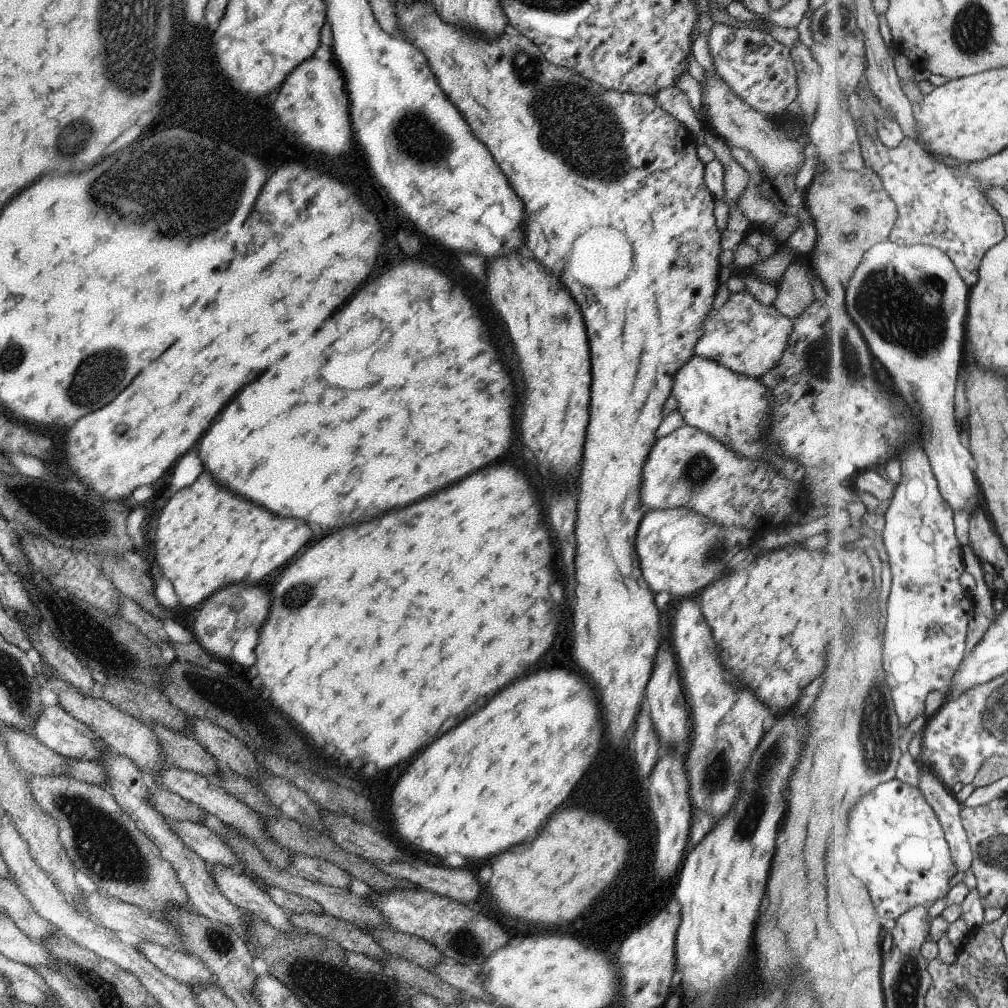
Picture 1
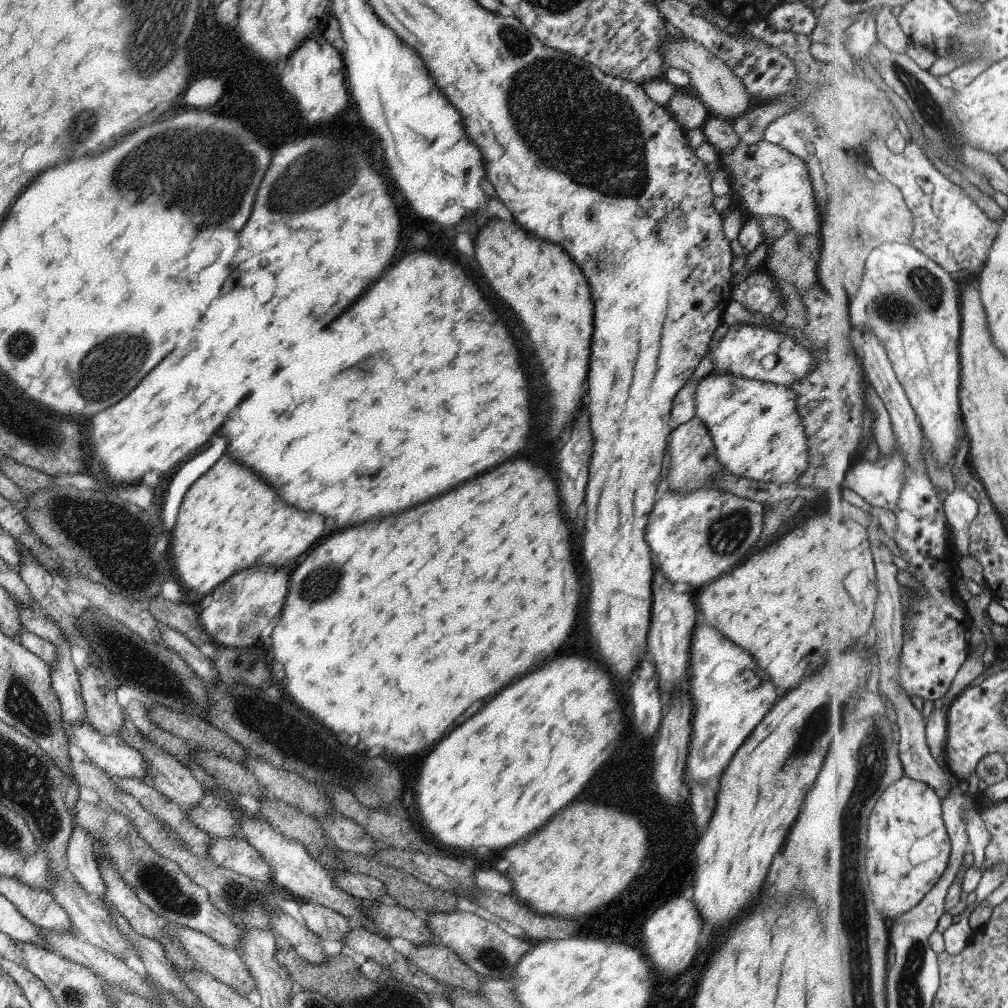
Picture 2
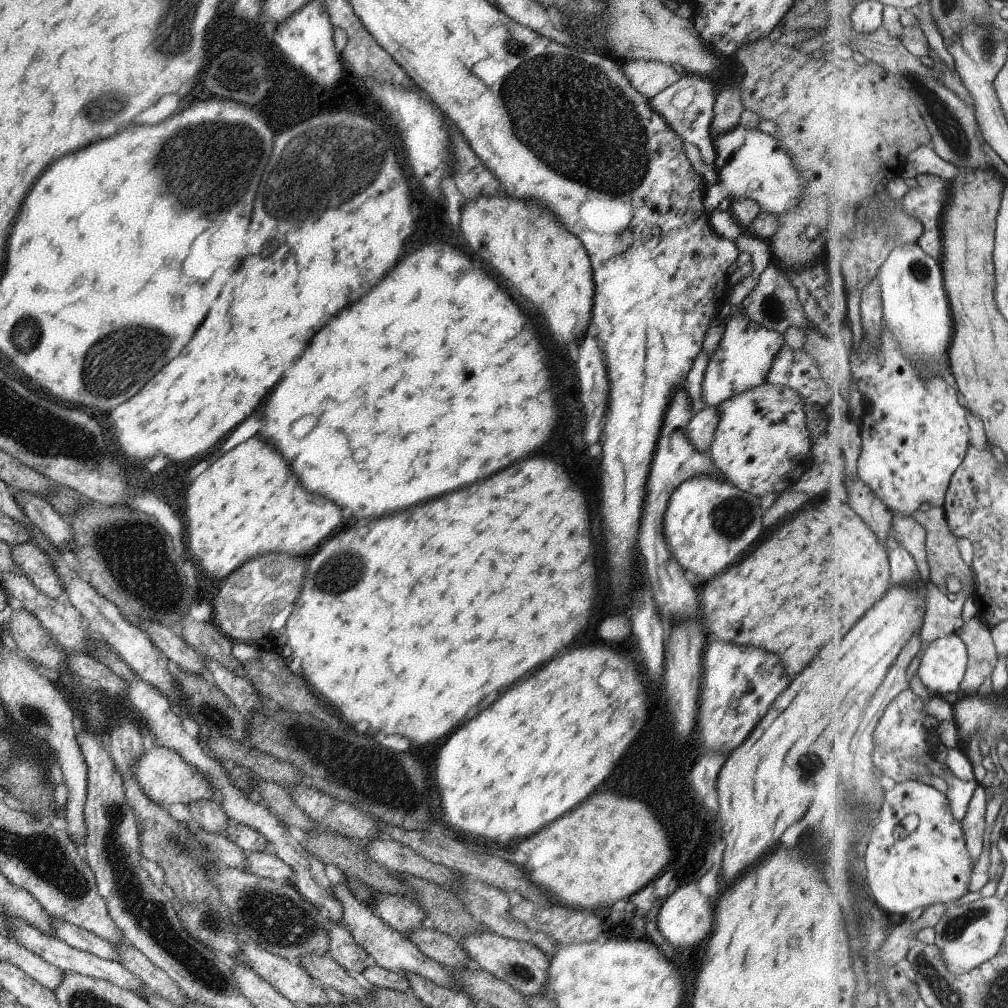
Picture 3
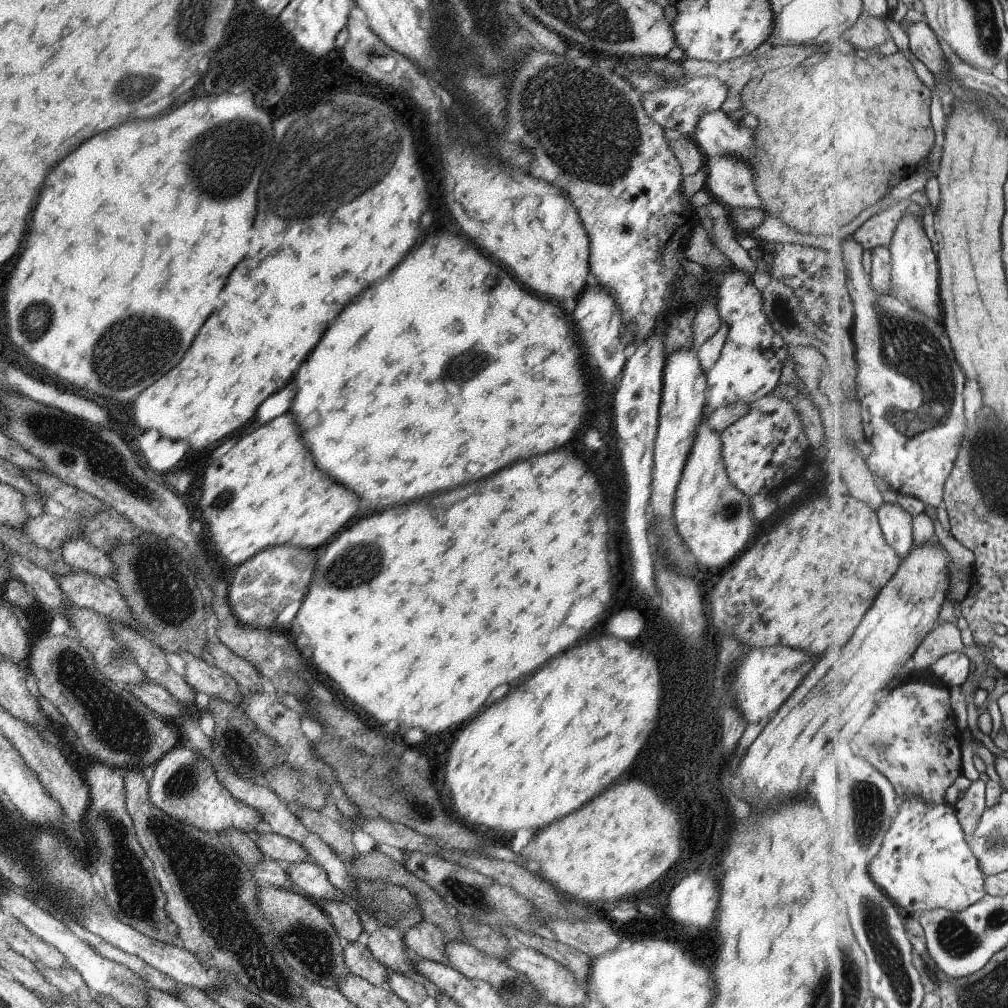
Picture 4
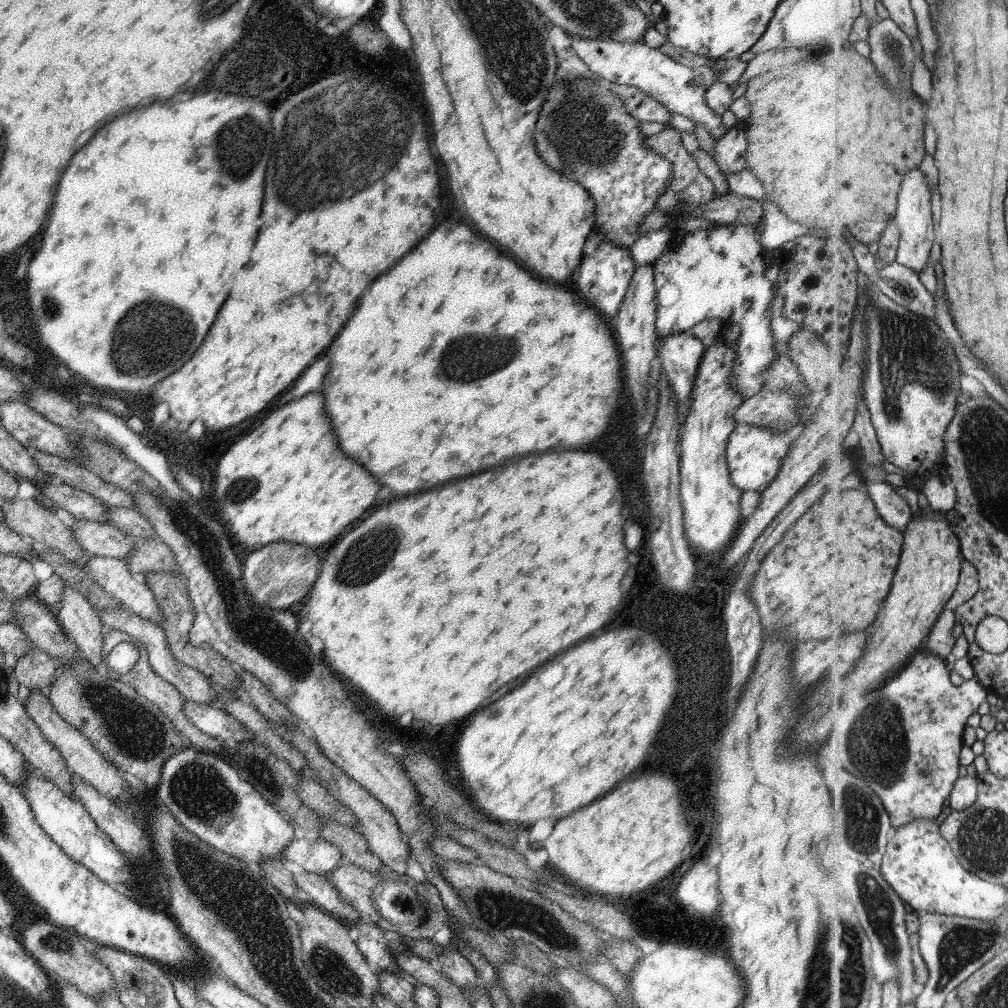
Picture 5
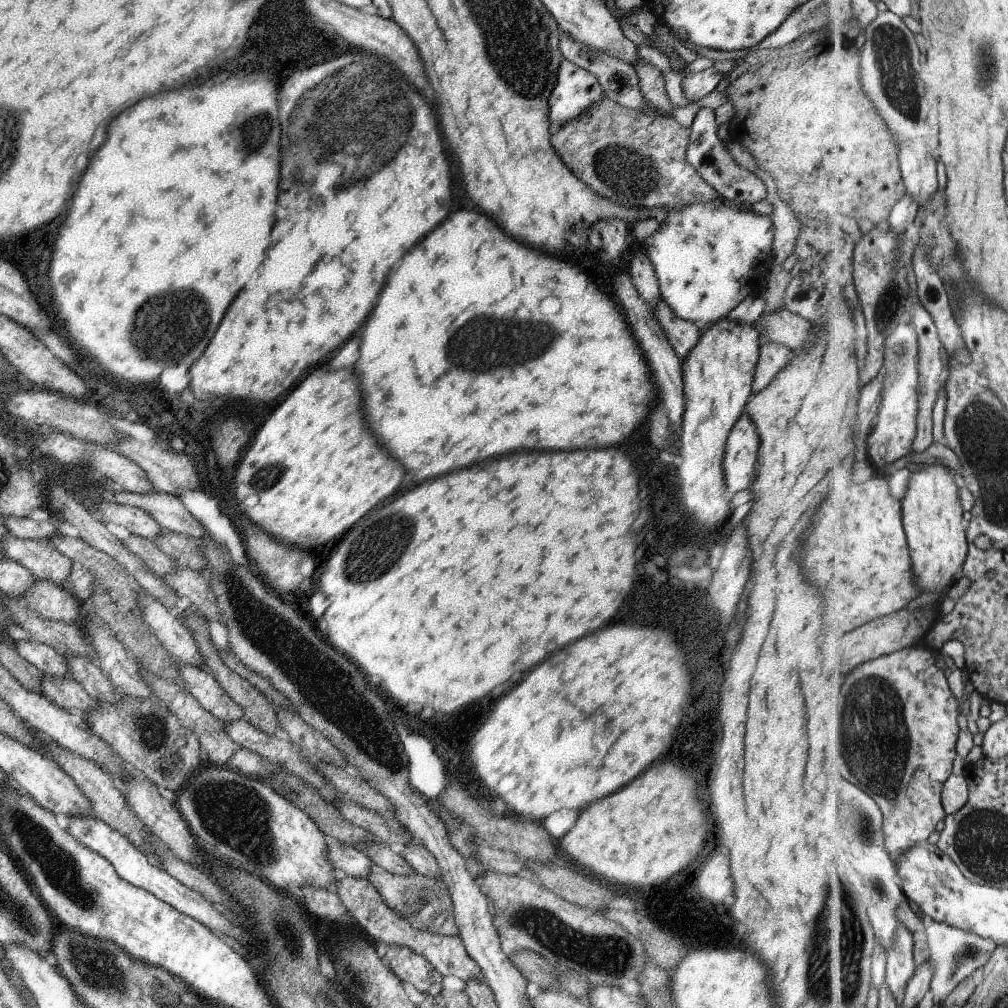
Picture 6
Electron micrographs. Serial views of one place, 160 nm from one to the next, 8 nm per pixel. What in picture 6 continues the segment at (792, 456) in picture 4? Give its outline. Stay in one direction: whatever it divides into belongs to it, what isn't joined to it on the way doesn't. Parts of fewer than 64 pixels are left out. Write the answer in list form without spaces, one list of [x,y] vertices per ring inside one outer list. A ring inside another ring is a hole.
[[[743,410],[728,432],[724,444],[721,466],[727,498],[730,499],[739,490],[749,488],[753,480],[757,444],[756,426]]]

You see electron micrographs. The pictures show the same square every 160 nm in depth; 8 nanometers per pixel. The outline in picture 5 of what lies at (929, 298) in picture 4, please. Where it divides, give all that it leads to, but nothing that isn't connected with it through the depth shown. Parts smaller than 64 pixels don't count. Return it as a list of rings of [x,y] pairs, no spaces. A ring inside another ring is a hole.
[[[919,167],[914,168],[903,179],[898,202],[898,213],[894,219],[900,224],[902,236],[896,260],[918,273],[925,270],[925,266],[927,266],[927,262],[931,258],[931,248],[936,244],[938,238],[935,226],[933,226],[931,198],[933,198],[933,190],[929,186],[927,176],[919,170]]]

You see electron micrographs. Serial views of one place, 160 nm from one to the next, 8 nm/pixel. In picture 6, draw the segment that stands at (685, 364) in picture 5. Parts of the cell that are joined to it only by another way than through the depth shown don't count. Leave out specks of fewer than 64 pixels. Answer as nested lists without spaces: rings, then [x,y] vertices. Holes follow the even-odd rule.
[[[660,296],[657,298],[653,312],[669,346],[675,351],[680,362],[682,362],[691,348],[695,346],[701,332],[691,321],[675,316]]]

